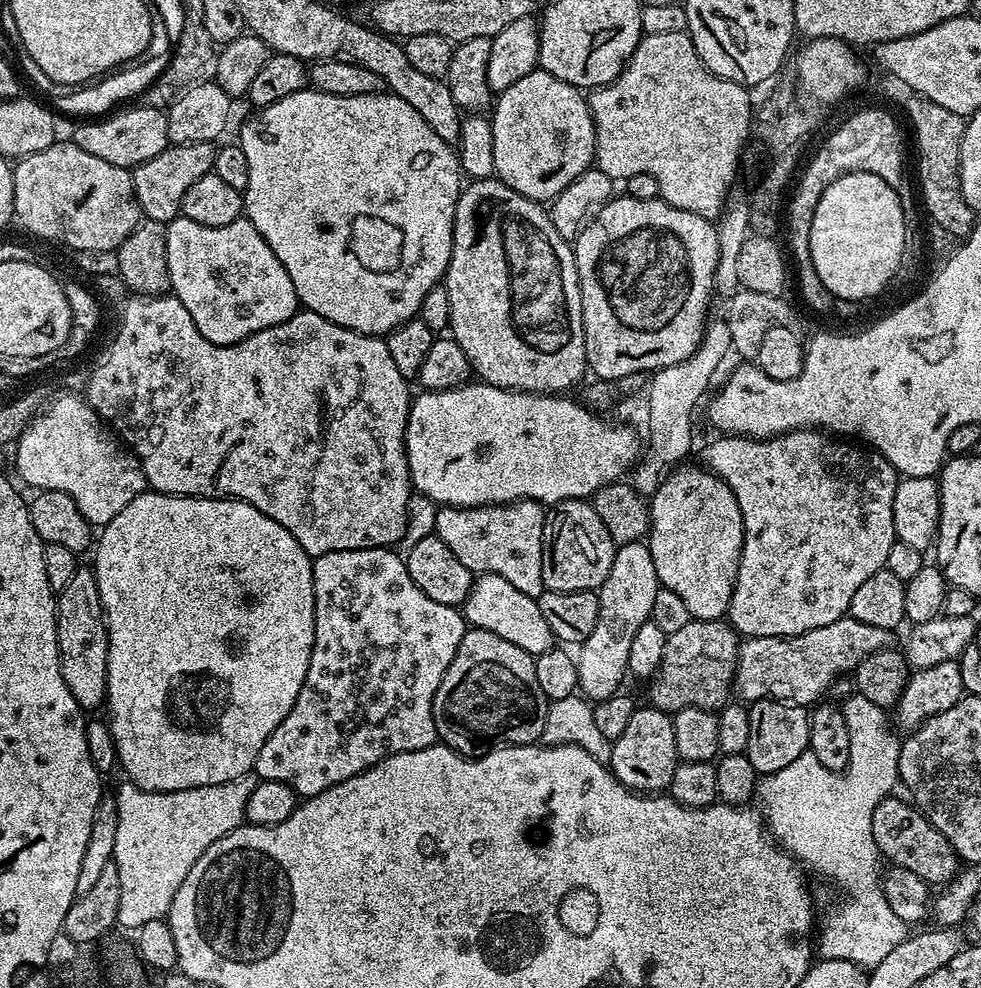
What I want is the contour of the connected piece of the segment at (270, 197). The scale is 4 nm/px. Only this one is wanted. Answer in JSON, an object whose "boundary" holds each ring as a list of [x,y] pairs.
{"boundary":[[[305,90],[290,94],[290,98],[282,98],[282,102],[274,102],[251,114],[253,116],[241,126],[238,137],[242,154],[246,154],[246,163],[250,166],[250,182],[242,194],[244,212],[258,230],[258,234],[266,238],[270,250],[278,254],[278,262],[286,266],[286,274],[290,274],[290,282],[294,282],[297,301],[307,311],[322,314],[322,318],[338,326],[346,326],[367,336],[387,337],[389,332],[402,326],[407,320],[417,319],[426,294],[430,294],[430,290],[443,281],[444,271],[448,269],[450,262],[454,242],[454,218],[462,191],[462,173],[457,149],[442,142],[442,138],[438,138],[438,134],[434,134],[434,130],[426,126],[422,114],[418,114],[418,110],[410,106],[410,102],[402,102],[402,98],[391,94],[335,96]]]}

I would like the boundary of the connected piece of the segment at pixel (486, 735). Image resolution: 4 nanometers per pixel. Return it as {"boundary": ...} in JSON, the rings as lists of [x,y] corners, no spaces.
{"boundary":[[[469,627],[458,650],[434,694],[432,713],[439,743],[460,753],[461,756],[475,758],[493,748],[509,744],[534,744],[543,737],[546,726],[546,710],[549,701],[538,686],[538,674],[534,674],[536,661],[522,646],[490,634],[490,630]]]}

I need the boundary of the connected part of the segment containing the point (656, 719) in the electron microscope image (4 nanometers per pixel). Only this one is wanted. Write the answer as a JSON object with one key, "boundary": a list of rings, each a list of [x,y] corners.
{"boundary":[[[637,707],[626,730],[612,741],[612,773],[633,792],[660,794],[670,786],[670,778],[674,778],[677,763],[672,716],[661,708]]]}

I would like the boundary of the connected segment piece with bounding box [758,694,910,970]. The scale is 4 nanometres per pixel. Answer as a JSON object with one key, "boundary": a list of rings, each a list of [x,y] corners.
{"boundary":[[[852,694],[848,701],[843,701],[842,707],[844,709],[844,717],[846,718],[846,726],[850,726],[850,758],[848,759],[848,766],[843,772],[831,772],[826,770],[826,766],[822,766],[822,762],[818,762],[818,758],[814,758],[812,752],[806,751],[798,758],[794,758],[794,762],[790,762],[790,766],[782,766],[782,770],[777,772],[769,772],[759,781],[758,784],[758,803],[759,811],[762,813],[766,827],[773,840],[792,857],[793,860],[799,862],[809,873],[817,872],[820,876],[825,876],[828,880],[833,880],[840,888],[845,888],[848,891],[848,897],[844,900],[844,905],[841,906],[837,912],[832,912],[824,920],[824,929],[819,929],[817,953],[823,960],[842,960],[854,962],[865,970],[870,970],[874,966],[882,962],[890,950],[894,950],[894,946],[898,946],[898,942],[902,942],[910,935],[909,925],[902,922],[902,918],[898,918],[898,914],[894,914],[894,910],[890,910],[890,902],[886,902],[886,894],[884,893],[884,886],[882,883],[882,857],[878,846],[874,842],[874,834],[872,833],[872,819],[874,818],[874,806],[878,806],[878,802],[883,800],[885,796],[893,795],[894,789],[897,787],[900,779],[900,771],[898,770],[898,758],[900,757],[901,741],[896,740],[894,733],[888,729],[888,720],[890,724],[890,716],[887,711],[878,706],[874,706],[874,702],[870,702],[870,698],[861,696],[859,694]]]}

